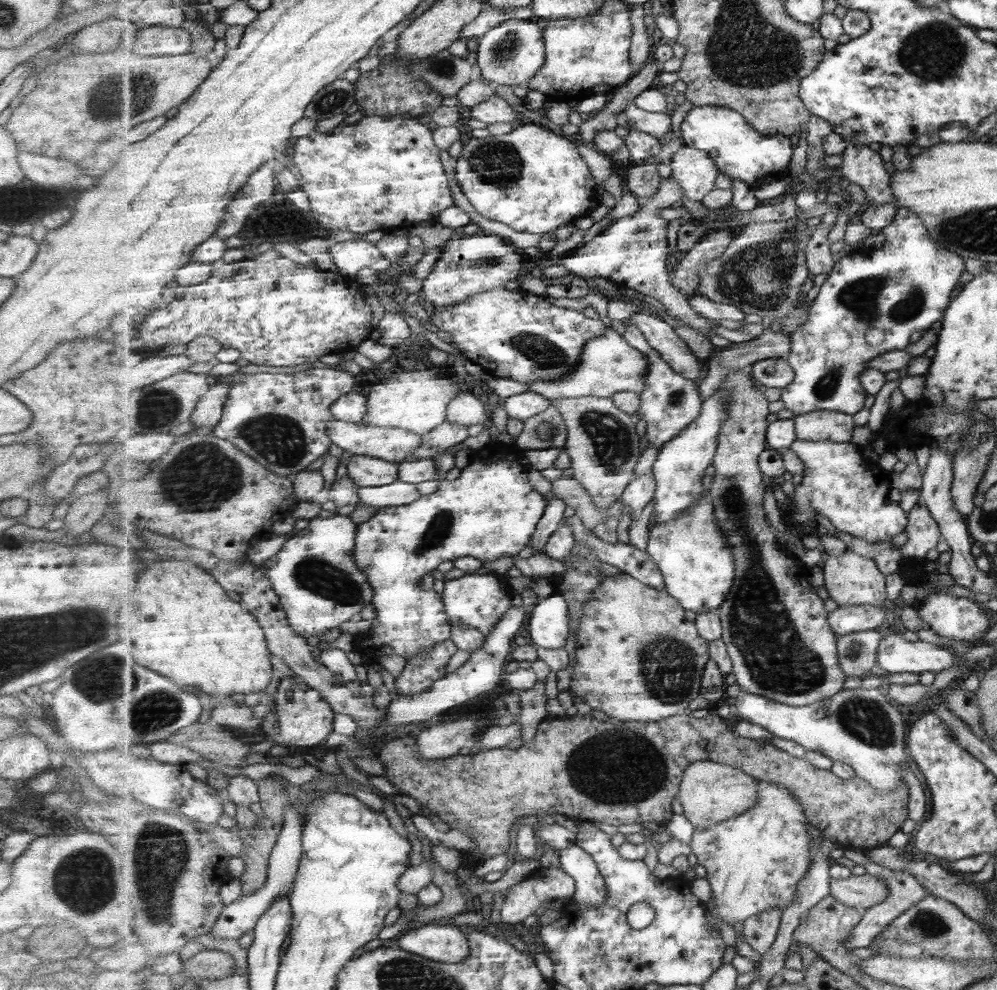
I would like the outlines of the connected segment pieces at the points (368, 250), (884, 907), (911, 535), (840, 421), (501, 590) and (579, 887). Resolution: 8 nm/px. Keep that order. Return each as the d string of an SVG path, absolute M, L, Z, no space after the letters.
M364 239L333 242L330 244L330 253L338 272L353 279L357 279L357 274L363 268L371 268L377 273L392 268L391 261L383 256L376 243Z
M847 849L845 851L847 862L862 865L868 873L875 874L879 879L882 879L890 889L889 898L887 898L885 902L864 911L863 920L861 920L860 924L855 926L853 932L851 932L851 936L849 936L849 942L847 942L847 947L851 947L851 949L871 948L871 944L873 944L875 938L877 938L893 920L897 920L897 918L899 918L905 910L909 910L911 906L919 904L925 896L931 896L931 893L915 879L915 876L909 875L909 873L895 872L873 861L867 861L865 853L859 849Z
M920 502L907 513L907 528L904 534L907 542L899 549L905 561L908 559L922 560L933 556L942 535L937 521L924 502Z
M831 410L815 411L796 415L795 430L798 440L807 442L851 442L854 443L854 431L857 427L853 413Z
M452 574L444 583L443 602L449 614L451 626L478 628L486 637L498 625L505 613L513 606L513 590L502 576L484 574Z
M575 844L560 851L561 869L576 881L574 900L577 906L597 907L605 903L607 886L597 861Z

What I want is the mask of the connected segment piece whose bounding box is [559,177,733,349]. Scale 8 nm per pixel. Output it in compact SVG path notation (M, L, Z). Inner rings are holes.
M673 178L663 180L659 192L653 198L641 198L637 201L641 205L633 216L625 216L618 221L609 224L599 232L593 239L578 246L573 252L566 254L559 263L564 268L583 279L603 277L614 280L621 287L633 288L636 291L652 296L658 300L666 312L673 318L686 322L689 327L705 335L715 349L728 348L733 344L723 338L712 334L713 328L718 324L713 319L702 317L690 303L690 297L683 294L671 280L669 272L669 242L667 242L667 221L660 215L664 208L673 206L675 202L684 197L682 186Z

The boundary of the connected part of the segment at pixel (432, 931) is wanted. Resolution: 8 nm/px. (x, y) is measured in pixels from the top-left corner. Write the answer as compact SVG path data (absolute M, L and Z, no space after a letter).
M427 924L417 927L403 932L397 944L412 954L439 962L463 962L471 954L468 936L455 925Z

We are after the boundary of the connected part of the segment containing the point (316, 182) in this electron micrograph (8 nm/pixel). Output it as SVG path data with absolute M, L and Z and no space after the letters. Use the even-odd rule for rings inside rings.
M399 114L391 118L365 116L353 124L342 123L335 130L312 131L295 139L290 152L301 175L300 188L310 199L309 210L317 224L330 232L349 230L367 234L373 230L387 232L395 227L409 230L420 222L437 222L443 210L455 206L439 150L431 128L408 114Z

